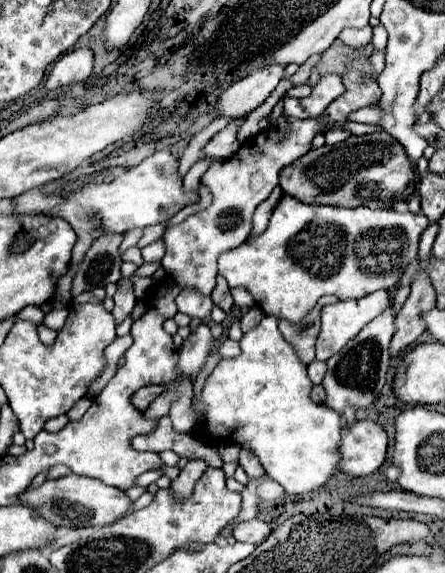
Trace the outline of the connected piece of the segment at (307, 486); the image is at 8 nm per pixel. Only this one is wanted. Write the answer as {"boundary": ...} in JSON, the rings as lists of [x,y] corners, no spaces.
{"boundary":[[[264,316],[256,328],[252,328],[242,336],[240,348],[242,348],[240,356],[218,362],[214,372],[206,378],[200,396],[192,398],[192,412],[196,420],[202,422],[202,430],[208,428],[212,440],[220,438],[220,444],[232,442],[242,448],[248,448],[260,460],[264,472],[272,480],[276,480],[286,490],[286,494],[294,492],[306,494],[318,490],[336,472],[340,414],[324,404],[314,404],[310,400],[312,382],[308,378],[306,364],[278,332],[278,318]]]}

